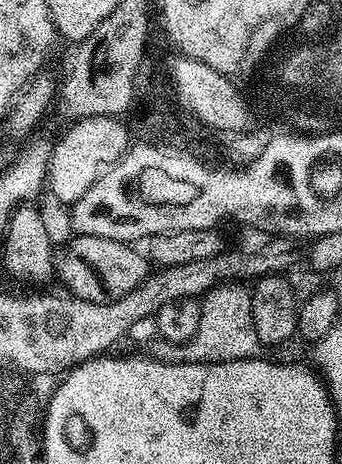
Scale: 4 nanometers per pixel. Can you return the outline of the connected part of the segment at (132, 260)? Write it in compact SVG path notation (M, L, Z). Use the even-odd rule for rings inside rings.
M80 234L72 237L72 242L68 244L57 258L57 278L60 278L66 289L70 291L74 297L81 300L89 300L90 302L112 302L121 296L125 296L129 292L133 292L133 288L137 288L141 283L146 282L149 277L149 262L146 257L143 258L135 251L134 245L125 242L114 242L108 238L101 236L89 236L88 234Z

